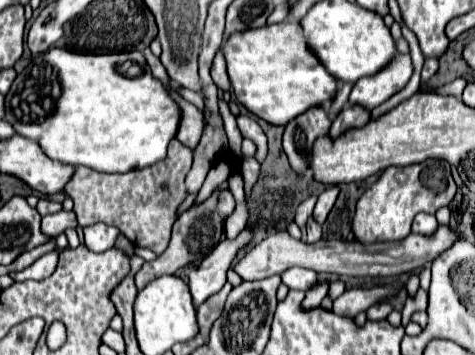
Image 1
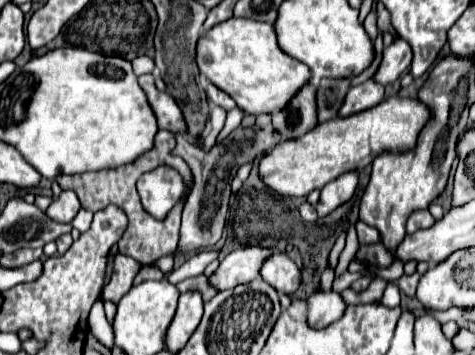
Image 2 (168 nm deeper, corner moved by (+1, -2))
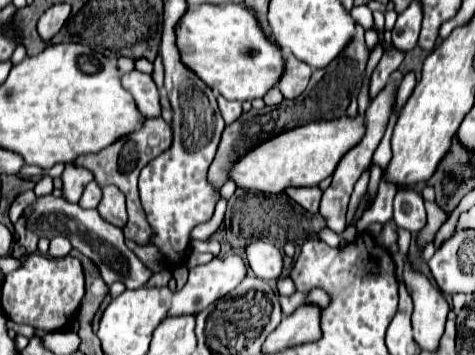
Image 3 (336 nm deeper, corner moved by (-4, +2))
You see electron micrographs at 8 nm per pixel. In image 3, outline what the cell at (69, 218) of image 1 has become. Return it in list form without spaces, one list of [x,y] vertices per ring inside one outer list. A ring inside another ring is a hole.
[[[65,164],[65,172],[63,172],[63,196],[67,196],[67,200],[77,202],[85,184],[89,184],[93,180],[93,172],[75,164]]]

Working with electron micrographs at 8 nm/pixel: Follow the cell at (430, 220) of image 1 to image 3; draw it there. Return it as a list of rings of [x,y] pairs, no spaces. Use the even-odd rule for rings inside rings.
[[[411,186],[397,190],[393,200],[393,218],[399,228],[405,228],[409,232],[419,232],[425,226],[427,218],[423,198]]]

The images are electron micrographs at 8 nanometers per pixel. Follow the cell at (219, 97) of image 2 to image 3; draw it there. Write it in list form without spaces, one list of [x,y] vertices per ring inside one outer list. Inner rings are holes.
[[[217,96],[217,102],[219,102],[219,110],[221,110],[221,116],[225,118],[225,124],[231,124],[235,122],[239,116],[241,116],[241,102],[227,102],[223,96]]]

